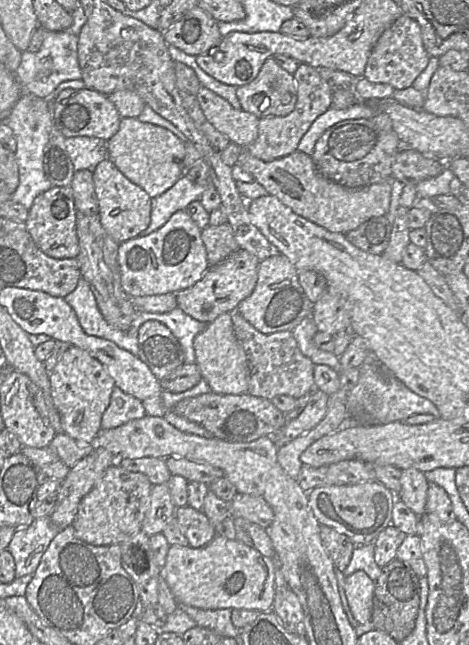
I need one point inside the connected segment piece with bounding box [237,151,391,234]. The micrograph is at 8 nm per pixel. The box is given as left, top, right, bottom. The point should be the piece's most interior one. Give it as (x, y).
(294, 180)

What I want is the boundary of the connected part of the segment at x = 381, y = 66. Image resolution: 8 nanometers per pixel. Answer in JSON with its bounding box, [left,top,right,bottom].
[363,14,430,90]

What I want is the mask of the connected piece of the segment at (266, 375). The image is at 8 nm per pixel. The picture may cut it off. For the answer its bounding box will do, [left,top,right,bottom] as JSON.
[229,309,315,400]

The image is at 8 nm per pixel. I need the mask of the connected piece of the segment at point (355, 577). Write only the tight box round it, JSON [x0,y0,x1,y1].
[344,570,375,623]

